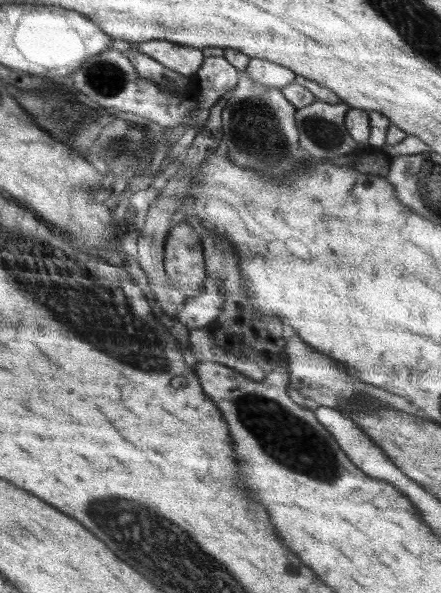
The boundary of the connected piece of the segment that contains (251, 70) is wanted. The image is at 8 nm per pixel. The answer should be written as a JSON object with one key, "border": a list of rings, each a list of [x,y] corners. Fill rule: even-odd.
{"border":[[[251,58],[248,66],[243,70],[244,75],[252,78],[254,82],[268,86],[268,88],[281,89],[295,82],[295,72],[270,60]]]}

